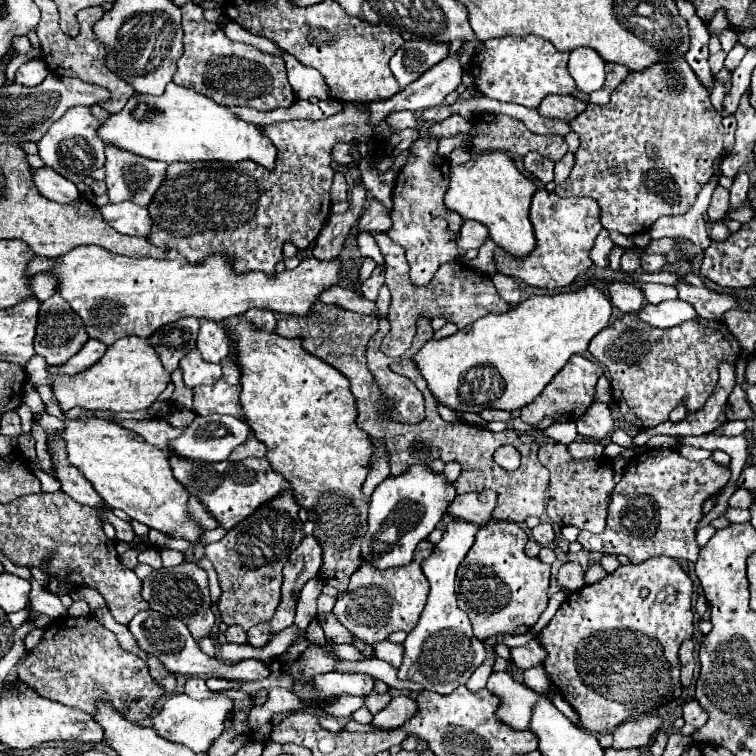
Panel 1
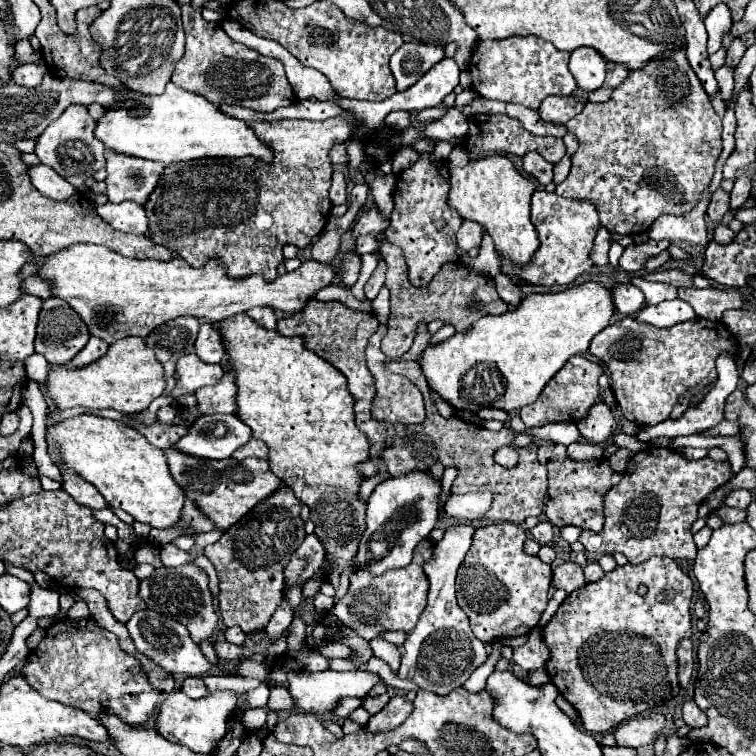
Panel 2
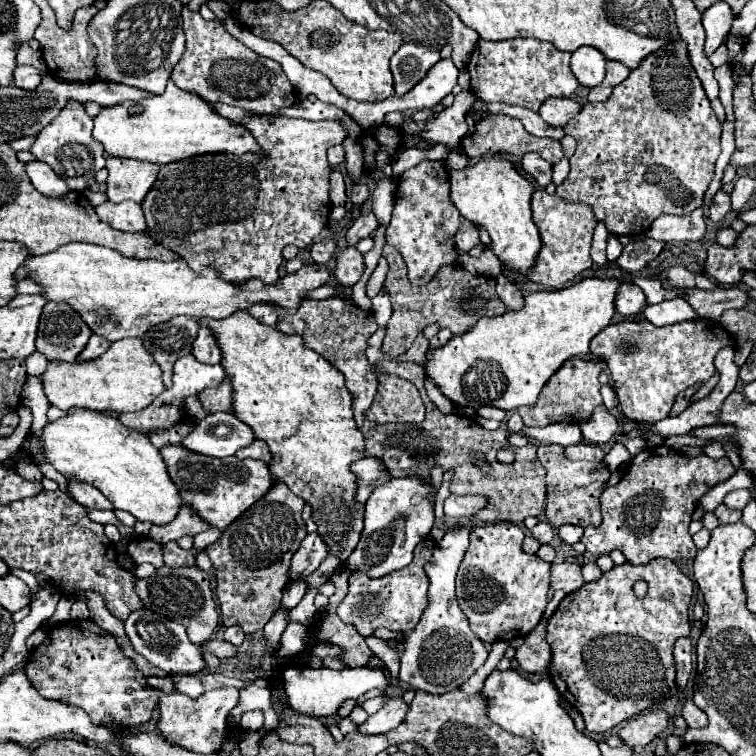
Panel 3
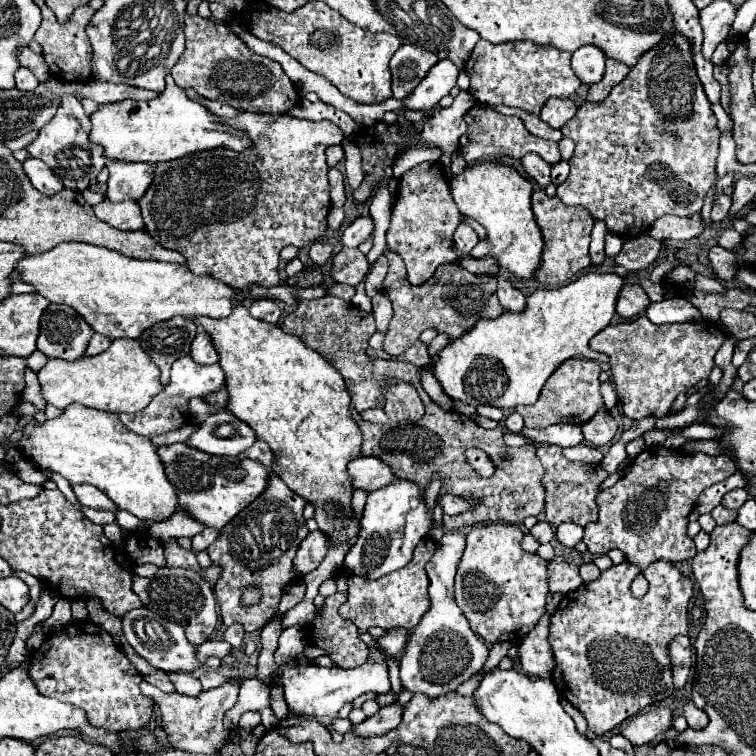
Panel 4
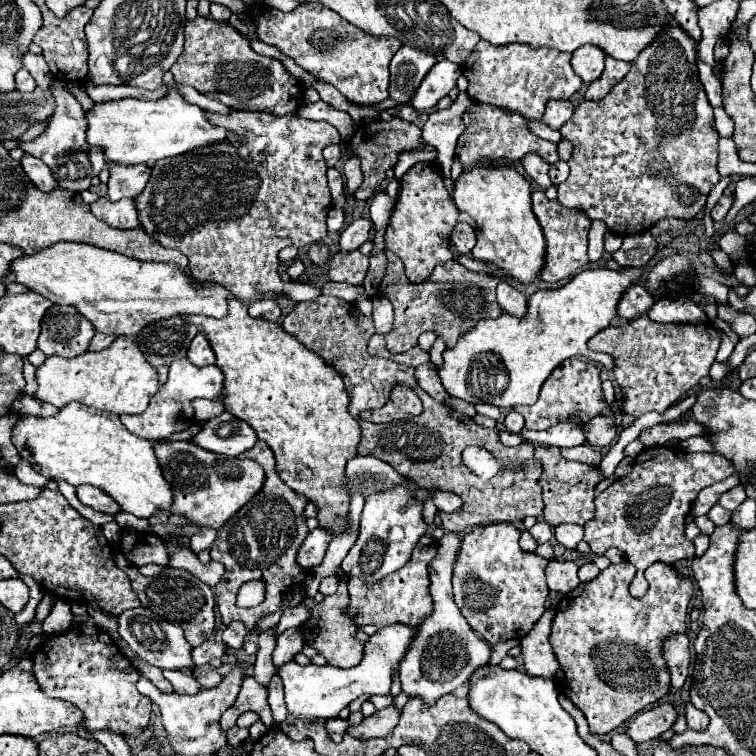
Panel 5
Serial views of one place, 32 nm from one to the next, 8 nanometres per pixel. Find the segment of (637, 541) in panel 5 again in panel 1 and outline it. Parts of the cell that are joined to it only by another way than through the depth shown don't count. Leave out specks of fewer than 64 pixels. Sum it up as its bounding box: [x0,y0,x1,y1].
[578,450,730,564]

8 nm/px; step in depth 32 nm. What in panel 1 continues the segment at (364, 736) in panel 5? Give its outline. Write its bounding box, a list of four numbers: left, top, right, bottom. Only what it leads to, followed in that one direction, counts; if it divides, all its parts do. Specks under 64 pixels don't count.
[374,696,416,728]

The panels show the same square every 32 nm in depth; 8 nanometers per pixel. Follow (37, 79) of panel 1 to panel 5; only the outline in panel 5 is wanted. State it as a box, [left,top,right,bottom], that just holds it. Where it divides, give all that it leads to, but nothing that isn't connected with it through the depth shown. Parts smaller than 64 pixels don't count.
[16,68,36,92]

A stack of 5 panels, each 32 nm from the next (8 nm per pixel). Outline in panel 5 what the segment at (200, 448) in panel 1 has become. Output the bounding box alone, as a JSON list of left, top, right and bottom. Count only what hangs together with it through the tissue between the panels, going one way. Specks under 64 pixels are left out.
[192,412,256,456]

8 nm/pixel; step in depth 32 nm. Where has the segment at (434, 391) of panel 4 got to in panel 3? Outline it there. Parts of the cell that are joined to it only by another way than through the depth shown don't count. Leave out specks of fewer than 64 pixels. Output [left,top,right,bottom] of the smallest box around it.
[426,378,456,414]

